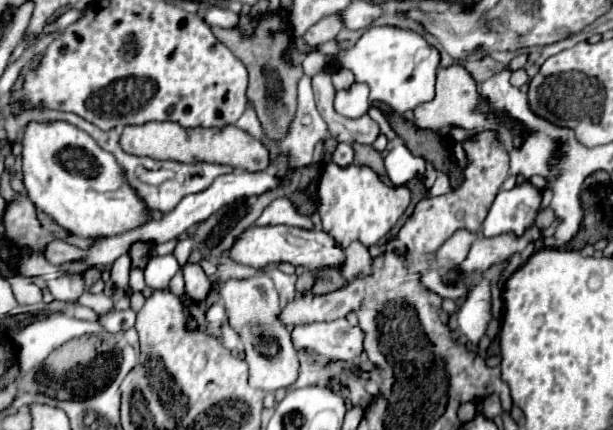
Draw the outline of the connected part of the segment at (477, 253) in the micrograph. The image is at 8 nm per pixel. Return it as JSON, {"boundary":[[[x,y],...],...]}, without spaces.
{"boundary":[[[536,226],[526,230],[526,234],[522,234],[522,238],[514,238],[514,234],[498,234],[494,238],[486,238],[486,236],[478,234],[470,244],[470,252],[458,264],[458,268],[462,272],[474,272],[474,270],[484,272],[490,266],[503,267],[512,258],[512,254],[522,252],[528,242],[538,240],[541,236],[542,231]]]}

